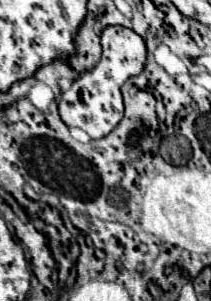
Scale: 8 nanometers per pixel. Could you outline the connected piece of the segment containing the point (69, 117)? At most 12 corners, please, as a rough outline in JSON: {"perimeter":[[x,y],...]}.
{"perimeter":[[114,27],[108,55],[58,99],[92,139],[124,117],[121,87],[146,63],[144,39]]}

